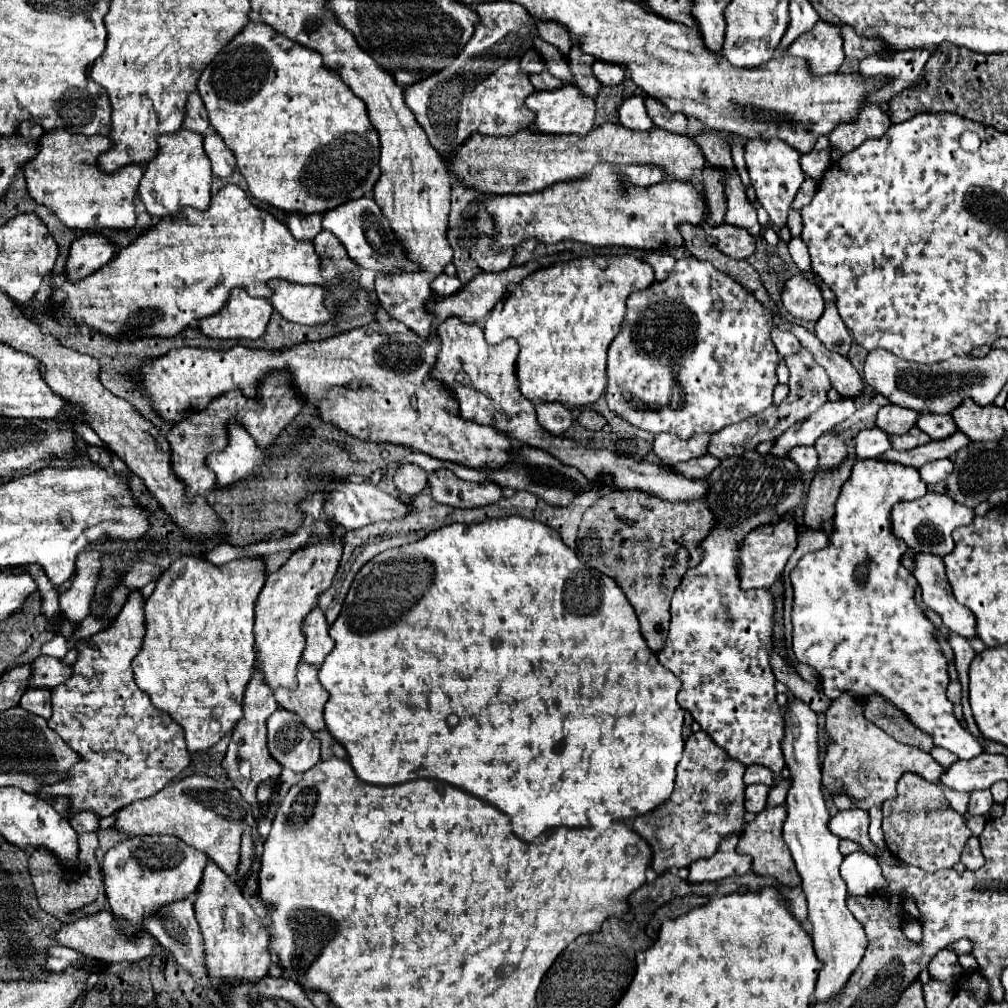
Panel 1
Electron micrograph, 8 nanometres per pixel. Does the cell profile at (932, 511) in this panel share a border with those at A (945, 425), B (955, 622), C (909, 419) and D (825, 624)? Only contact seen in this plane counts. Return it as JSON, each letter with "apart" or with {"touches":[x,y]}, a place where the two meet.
{"A":"apart","B":{"touches":[930,554]},"C":"apart","D":{"touches":[890,517]}}

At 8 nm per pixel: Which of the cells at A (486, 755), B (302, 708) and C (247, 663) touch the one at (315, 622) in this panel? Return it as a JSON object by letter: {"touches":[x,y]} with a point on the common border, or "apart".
{"A":{"touches":[333,645]},"B":{"touches":[309,664]},"C":"apart"}

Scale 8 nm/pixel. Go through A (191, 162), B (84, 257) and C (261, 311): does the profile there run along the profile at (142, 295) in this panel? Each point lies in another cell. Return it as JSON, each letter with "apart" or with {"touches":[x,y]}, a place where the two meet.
{"A":{"touches":[199,209]},"B":{"touches":[92,272]},"C":{"touches":[229,297]}}

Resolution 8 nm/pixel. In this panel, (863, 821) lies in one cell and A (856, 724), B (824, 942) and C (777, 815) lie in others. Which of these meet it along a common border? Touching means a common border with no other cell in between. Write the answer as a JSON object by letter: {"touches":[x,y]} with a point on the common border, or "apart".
{"A":{"touches":[861,808]},"B":{"touches":[831,830]},"C":"apart"}

